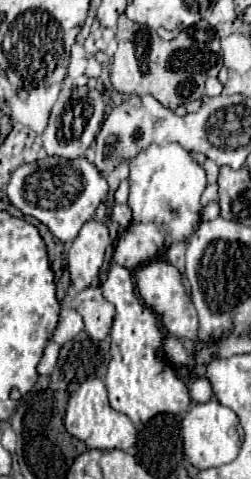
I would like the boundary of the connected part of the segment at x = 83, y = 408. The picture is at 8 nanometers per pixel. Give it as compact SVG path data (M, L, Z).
M89 378L85 380L71 396L69 396L69 404L67 404L67 412L65 412L65 428L71 436L79 438L81 442L87 444L87 448L99 448L99 450L129 450L135 440L135 426L131 422L129 416L115 412L109 406L107 400L107 388L103 384L101 378Z

